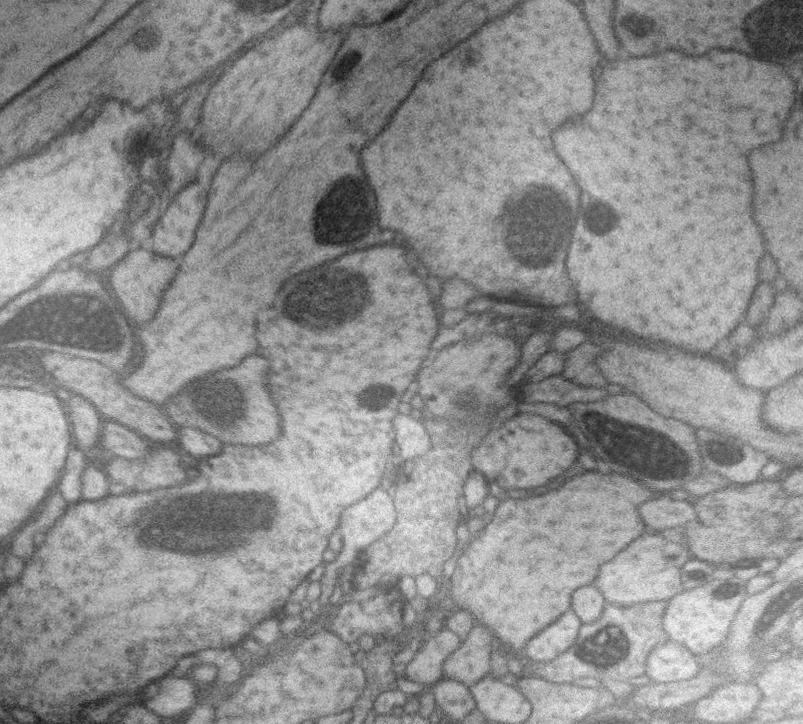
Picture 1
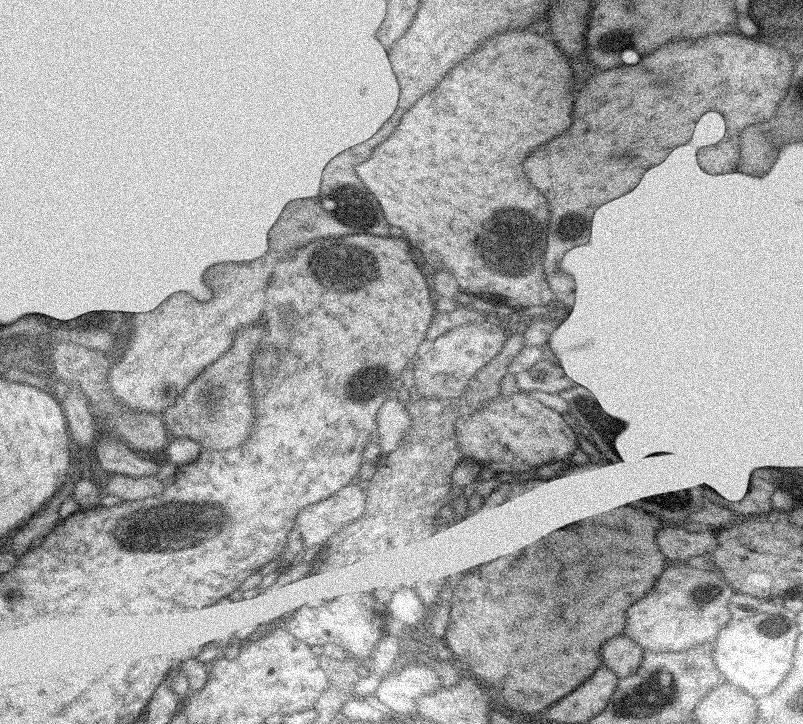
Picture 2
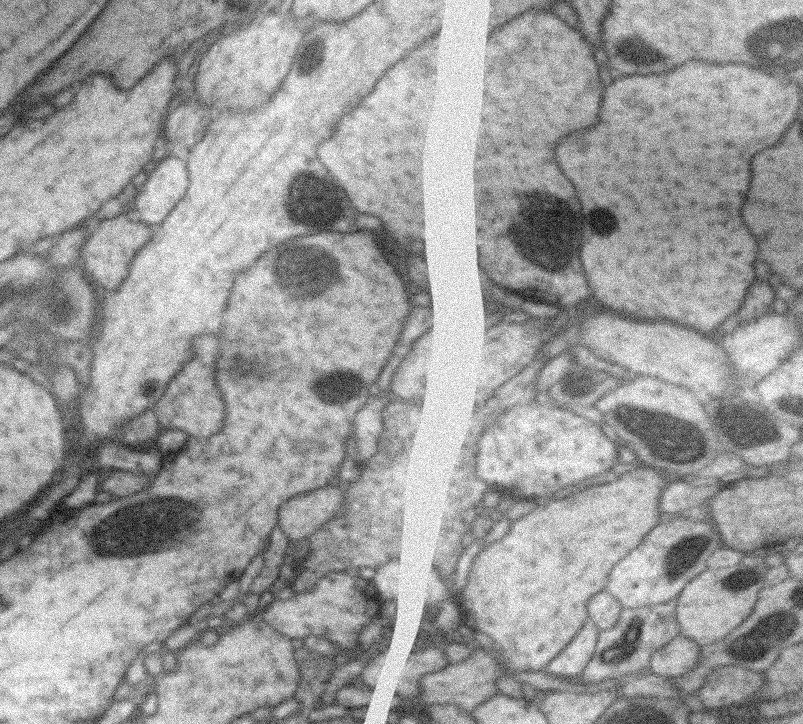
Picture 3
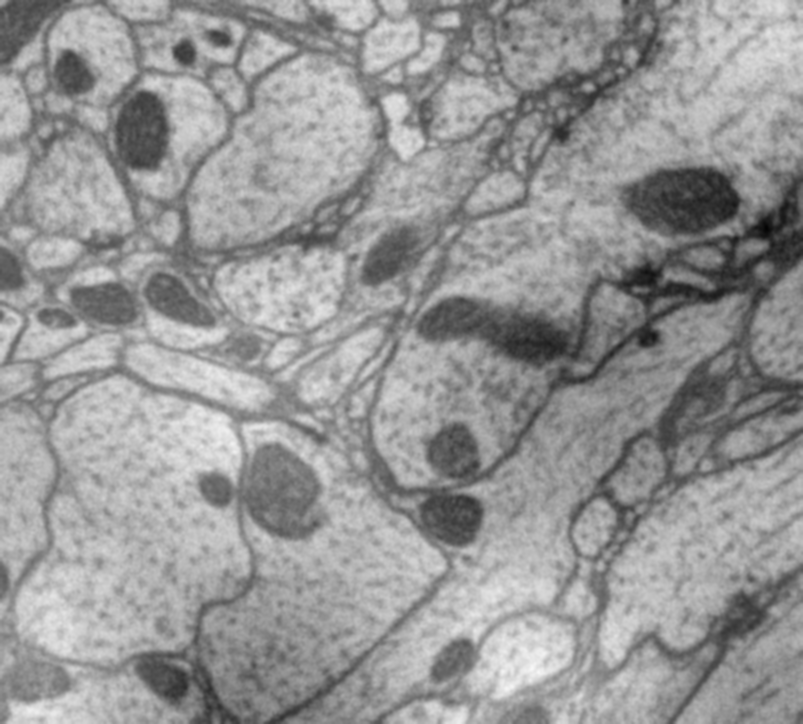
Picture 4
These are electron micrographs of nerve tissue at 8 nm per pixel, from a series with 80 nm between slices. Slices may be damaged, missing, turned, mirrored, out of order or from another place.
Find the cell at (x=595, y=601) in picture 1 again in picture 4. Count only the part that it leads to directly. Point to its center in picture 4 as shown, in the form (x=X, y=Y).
(x=232, y=91)

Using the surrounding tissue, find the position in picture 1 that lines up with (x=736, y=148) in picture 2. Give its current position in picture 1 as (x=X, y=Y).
(x=743, y=169)

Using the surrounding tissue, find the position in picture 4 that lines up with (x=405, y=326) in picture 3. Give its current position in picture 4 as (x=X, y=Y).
(x=366, y=396)

